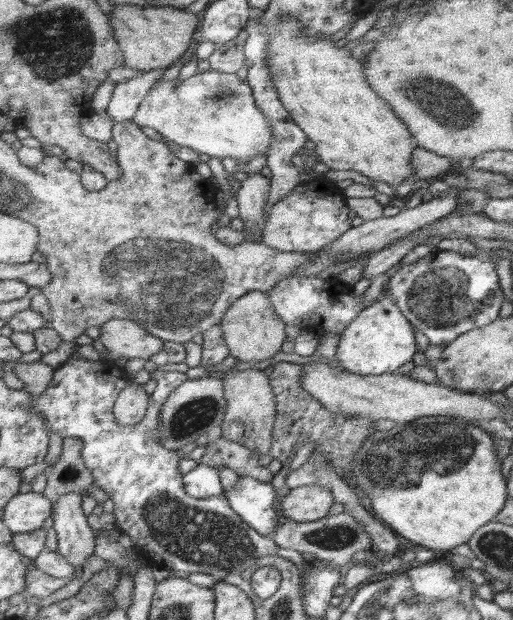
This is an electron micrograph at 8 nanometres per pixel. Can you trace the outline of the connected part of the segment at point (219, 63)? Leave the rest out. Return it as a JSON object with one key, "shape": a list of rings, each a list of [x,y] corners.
{"shape":[[[246,27],[232,41],[215,44],[215,50],[208,57],[210,69],[220,73],[238,73],[242,65],[248,63],[245,56],[245,45],[249,34]]]}

